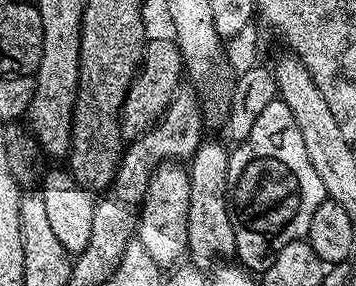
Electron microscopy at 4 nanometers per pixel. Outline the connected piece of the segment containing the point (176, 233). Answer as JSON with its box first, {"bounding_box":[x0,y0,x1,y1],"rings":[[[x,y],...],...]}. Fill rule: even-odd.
{"bounding_box":[138,161,190,267],"rings":[[[167,161],[152,172],[150,187],[146,187],[146,195],[140,206],[138,218],[138,240],[146,251],[150,251],[150,259],[162,267],[175,267],[185,260],[188,252],[188,236],[186,227],[190,219],[190,179],[187,168],[175,161]]]}

